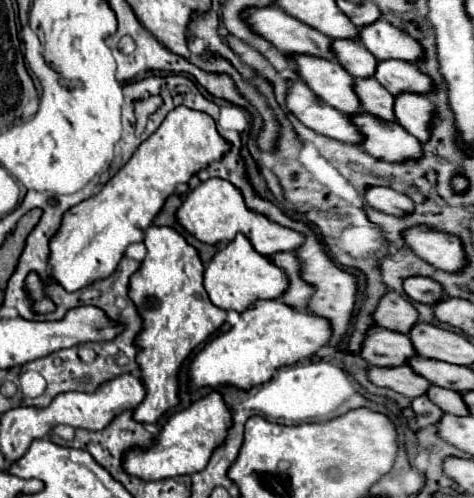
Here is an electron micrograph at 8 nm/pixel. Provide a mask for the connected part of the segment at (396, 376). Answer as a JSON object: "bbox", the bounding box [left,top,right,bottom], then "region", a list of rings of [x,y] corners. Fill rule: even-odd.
{"bbox":[369,366,431,398],"region":[[[373,366],[369,370],[369,380],[375,386],[393,388],[395,392],[405,394],[409,398],[425,396],[425,388],[429,388],[429,384],[431,384],[423,376],[417,376],[417,372],[413,372],[413,368],[409,368],[409,366],[399,366],[399,368]]]}

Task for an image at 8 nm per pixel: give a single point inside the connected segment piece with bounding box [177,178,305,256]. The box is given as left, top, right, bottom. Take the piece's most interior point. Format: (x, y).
(215, 211)

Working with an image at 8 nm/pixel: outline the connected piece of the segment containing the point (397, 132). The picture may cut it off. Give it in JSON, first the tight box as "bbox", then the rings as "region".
{"bbox":[351,112,421,162],"region":[[[359,112],[351,116],[351,120],[365,134],[361,148],[371,156],[389,162],[417,160],[417,156],[421,156],[421,142],[415,136],[409,136],[409,132],[405,132],[397,122],[385,122],[367,112]]]}

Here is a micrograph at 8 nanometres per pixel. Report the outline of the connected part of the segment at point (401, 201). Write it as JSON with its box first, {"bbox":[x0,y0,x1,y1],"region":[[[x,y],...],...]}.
{"bbox":[365,186,413,216],"region":[[[383,186],[367,188],[365,200],[371,208],[377,208],[391,216],[405,216],[405,212],[413,212],[413,200],[409,200],[409,196]]]}

